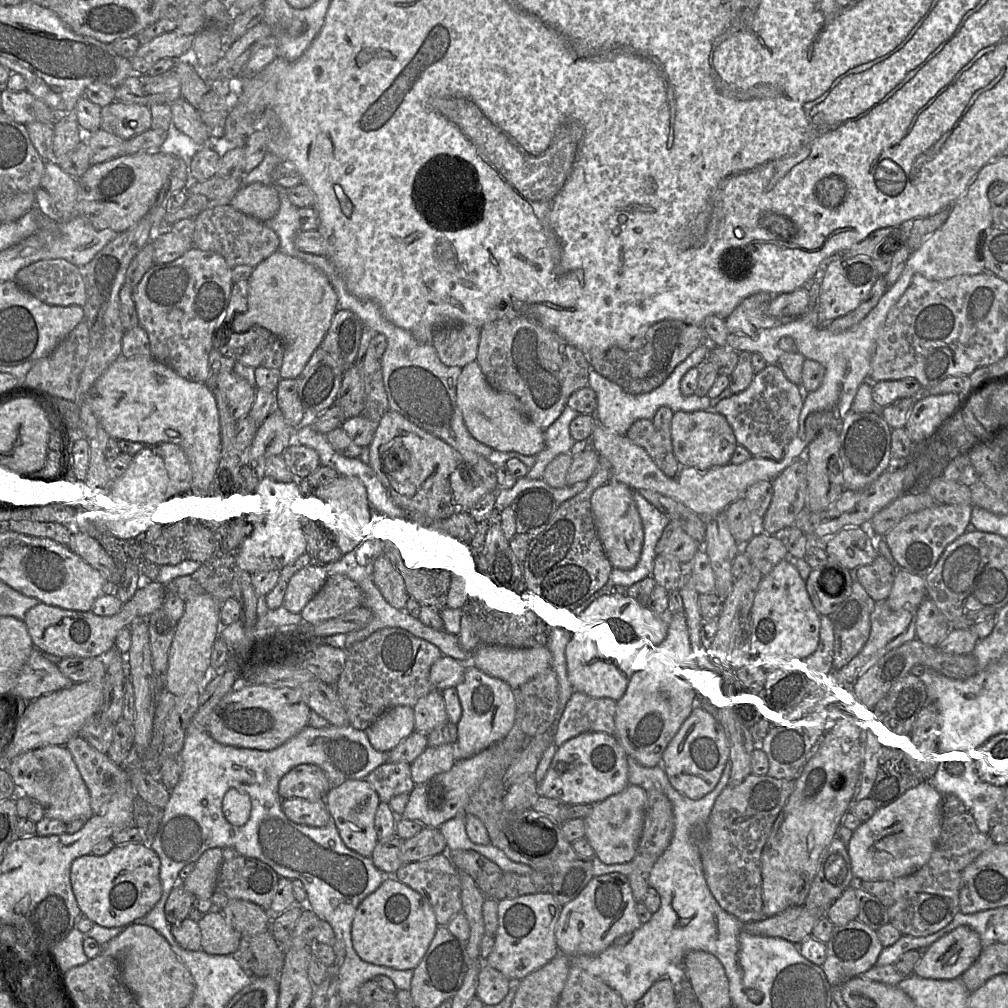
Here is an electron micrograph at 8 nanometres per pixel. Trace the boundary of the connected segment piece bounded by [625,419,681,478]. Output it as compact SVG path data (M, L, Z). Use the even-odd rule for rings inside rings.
M640 419L631 425L625 436L643 448L666 476L673 478L679 473L681 466L673 454L670 429L658 430L651 420Z

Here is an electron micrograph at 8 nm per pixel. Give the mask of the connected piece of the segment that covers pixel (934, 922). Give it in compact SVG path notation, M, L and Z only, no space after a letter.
M954 794L943 795L941 834L929 861L916 872L892 880L861 881L860 887L875 895L885 905L889 922L902 934L927 936L947 926L960 912L959 893L964 869L995 842L988 833L979 830L975 819L963 801Z

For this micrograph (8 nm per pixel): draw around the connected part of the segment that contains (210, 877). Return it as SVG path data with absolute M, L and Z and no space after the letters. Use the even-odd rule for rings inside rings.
M214 847L206 850L194 863L193 871L182 885L197 898L211 899L222 863L222 848Z

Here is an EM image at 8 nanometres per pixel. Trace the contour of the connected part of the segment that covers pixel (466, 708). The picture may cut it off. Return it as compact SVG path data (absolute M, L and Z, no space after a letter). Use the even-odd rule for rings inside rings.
M466 664L464 680L456 686L462 715L458 721L457 757L470 758L490 745L500 741L511 730L516 714L514 689L505 681Z

